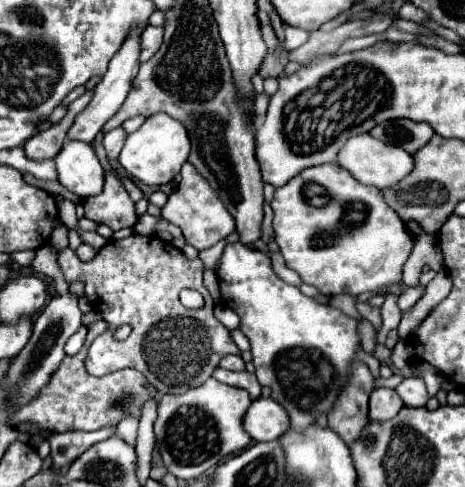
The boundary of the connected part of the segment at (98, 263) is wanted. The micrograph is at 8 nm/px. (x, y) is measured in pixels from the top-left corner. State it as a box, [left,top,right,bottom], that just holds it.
[58,234,240,394]

